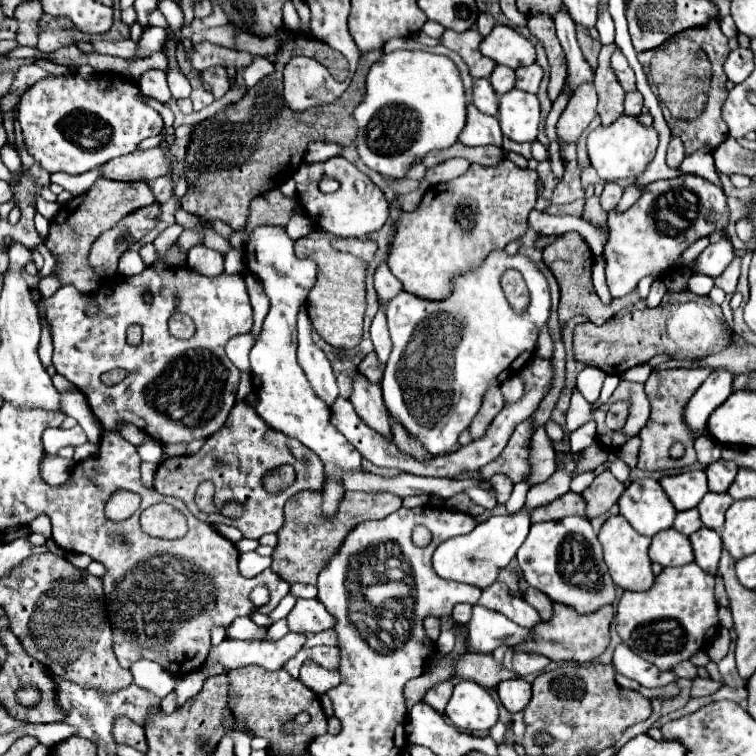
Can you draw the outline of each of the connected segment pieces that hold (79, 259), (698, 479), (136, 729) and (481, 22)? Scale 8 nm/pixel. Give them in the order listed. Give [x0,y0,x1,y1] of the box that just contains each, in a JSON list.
[[46,178,154,294],[660,470,708,510],[112,716,146,752],[476,14,496,36]]

